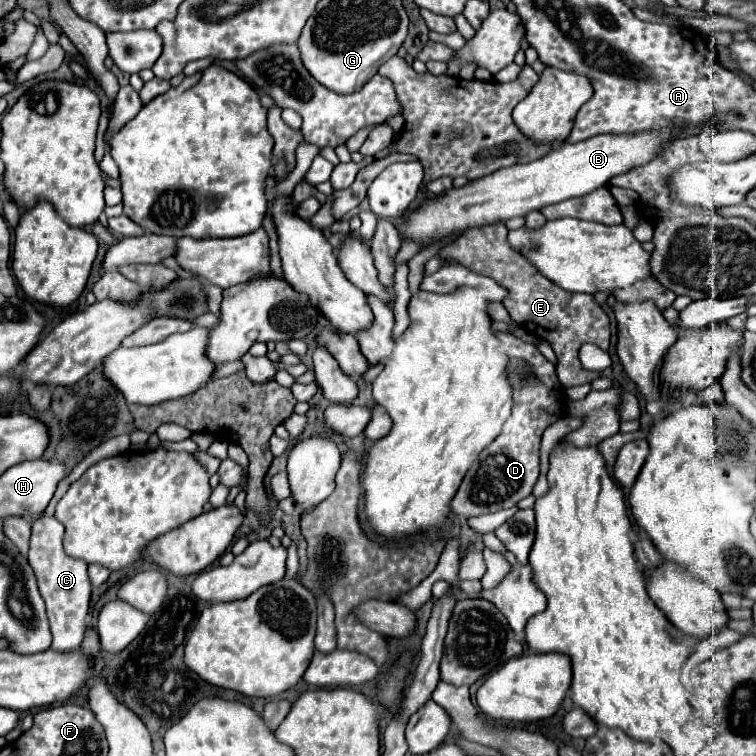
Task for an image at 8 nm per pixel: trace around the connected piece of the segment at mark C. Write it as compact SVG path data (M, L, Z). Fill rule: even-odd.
M41 517L33 523L31 533L31 549L29 549L29 565L37 577L39 593L47 605L47 617L53 633L51 649L59 653L77 651L83 641L83 631L87 627L85 617L89 613L91 599L91 581L87 577L87 563L73 559L63 549L65 527L55 521L55 517Z

